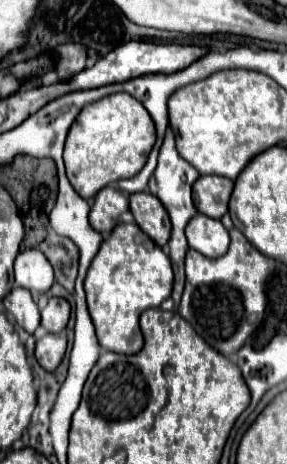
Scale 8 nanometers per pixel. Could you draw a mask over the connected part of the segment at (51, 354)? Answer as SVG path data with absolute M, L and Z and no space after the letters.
M66 332L60 334L44 334L36 342L36 360L48 372L56 370L66 352Z

